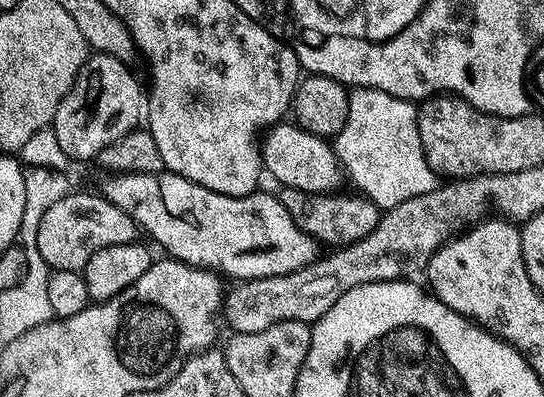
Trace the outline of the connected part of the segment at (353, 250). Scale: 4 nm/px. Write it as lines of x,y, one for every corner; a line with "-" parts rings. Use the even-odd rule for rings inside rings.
465,177
451,180
439,185
425,195
418,195
413,199
406,199
396,207
385,210
378,219
376,227
368,236
362,237
350,245
341,246
325,257
317,258
312,264
297,269
296,272
285,273
280,276
261,277
235,284
234,289
225,294
220,309
225,323
234,333
251,334
255,331
264,331
273,323
304,322
312,325
331,309
332,303
346,294
354,286
369,285
378,281
395,281
414,277
421,274
437,249
442,248
451,238
450,231
456,227
470,227
477,224
483,215
482,205
478,196
475,196
474,178

